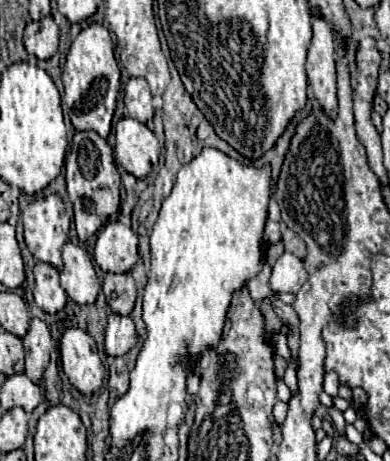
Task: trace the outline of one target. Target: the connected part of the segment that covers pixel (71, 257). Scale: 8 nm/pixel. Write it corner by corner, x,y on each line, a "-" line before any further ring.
67,240
63,246
61,286
77,304
93,304
101,288
89,254
71,240

